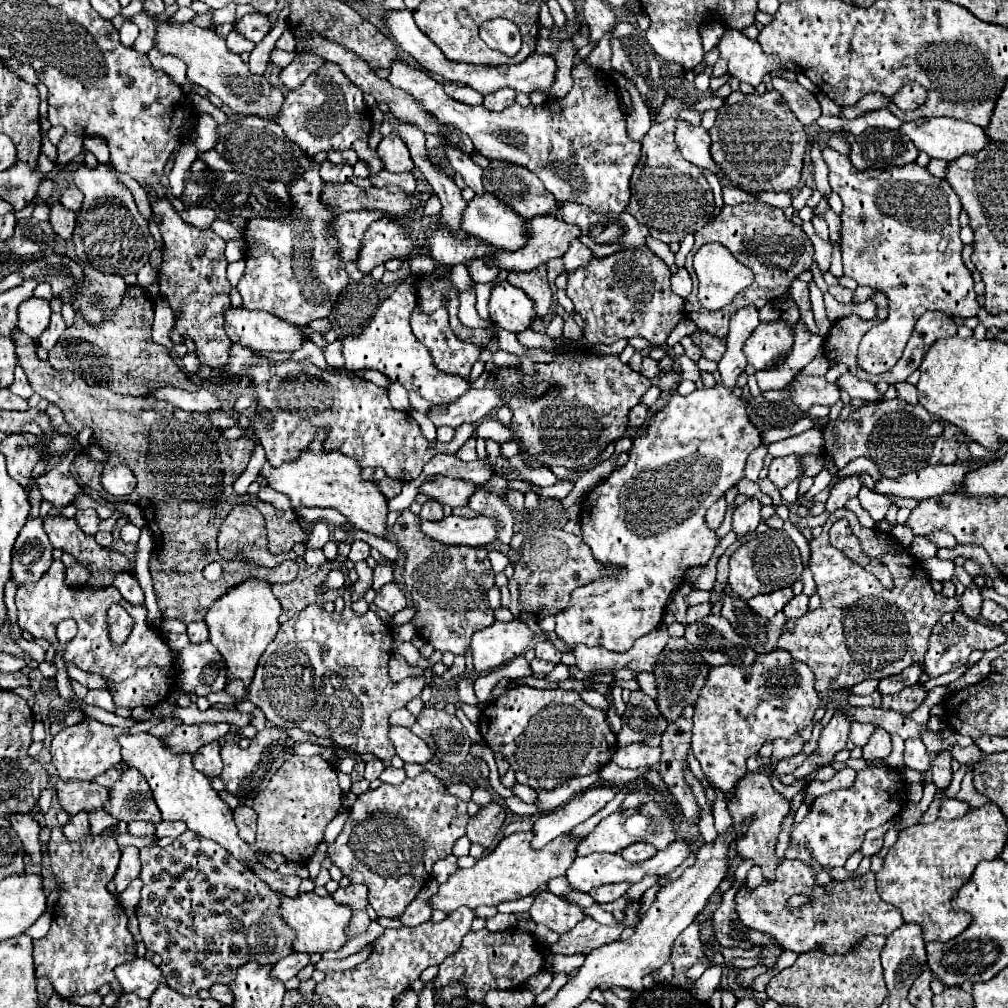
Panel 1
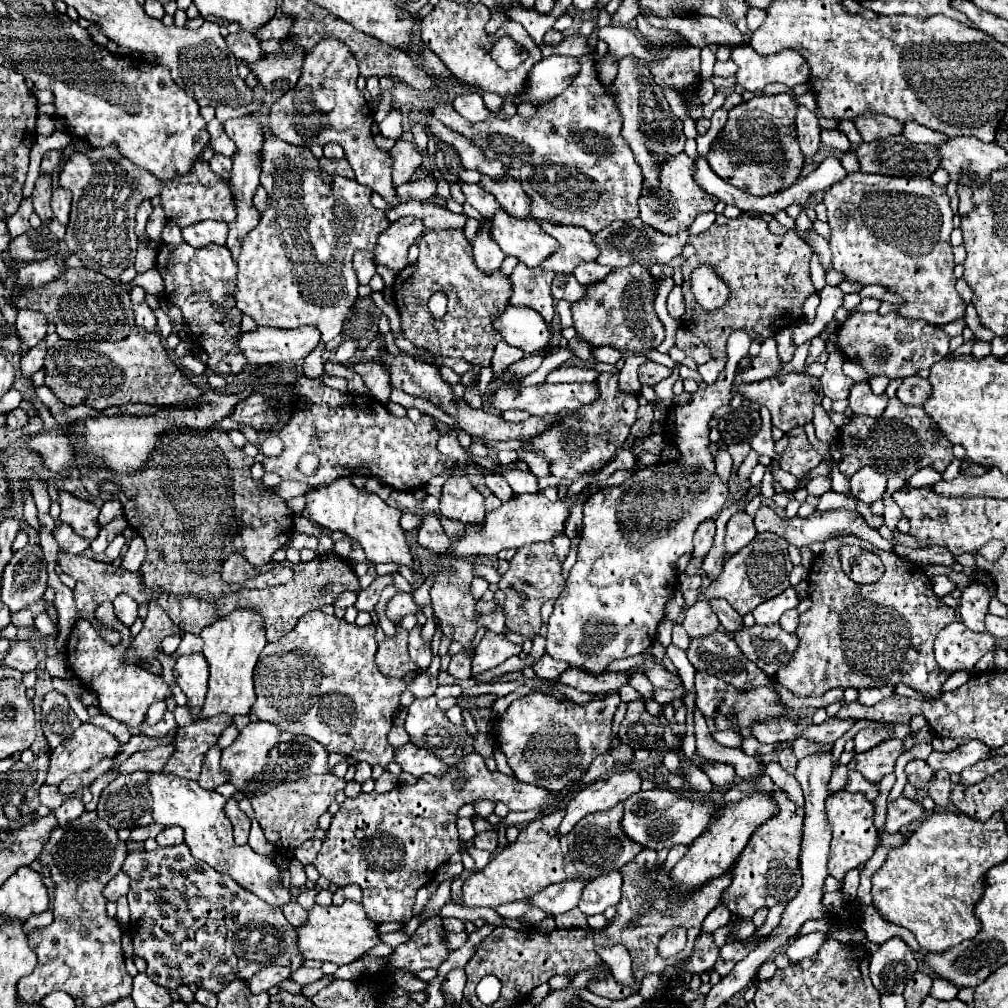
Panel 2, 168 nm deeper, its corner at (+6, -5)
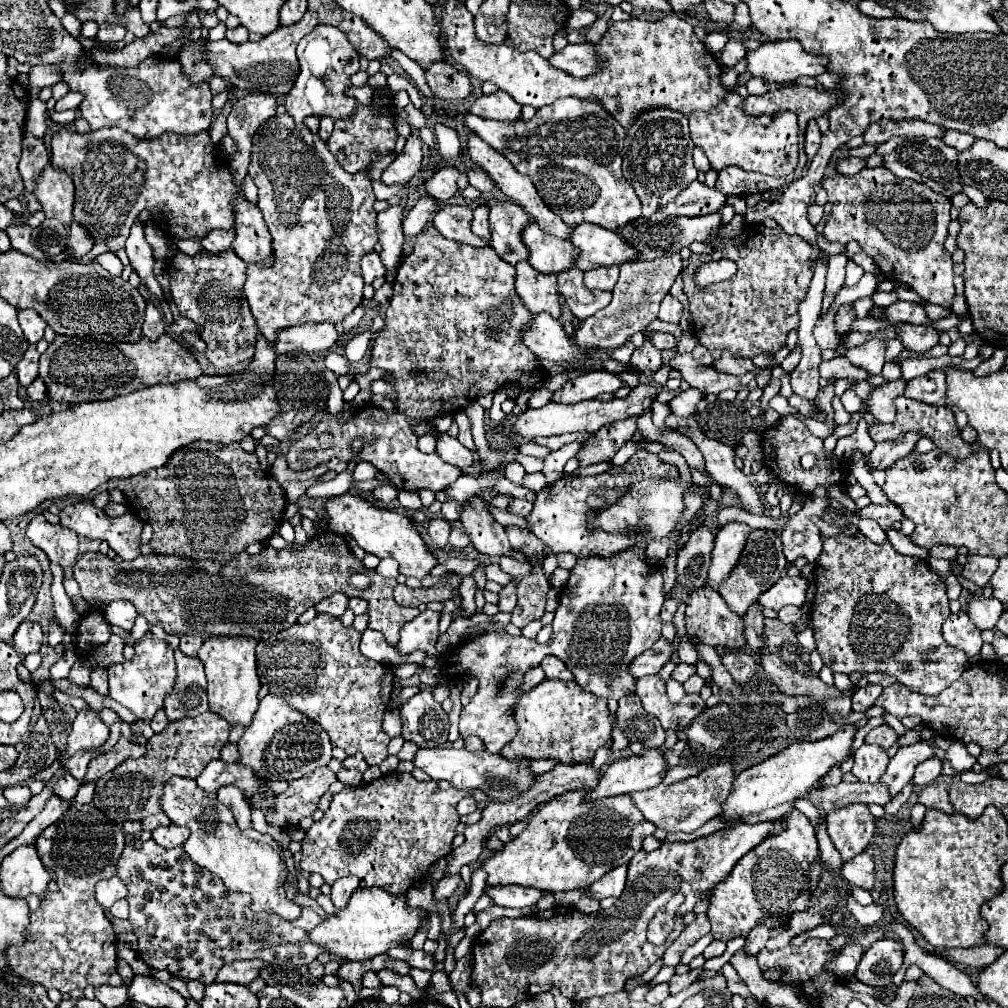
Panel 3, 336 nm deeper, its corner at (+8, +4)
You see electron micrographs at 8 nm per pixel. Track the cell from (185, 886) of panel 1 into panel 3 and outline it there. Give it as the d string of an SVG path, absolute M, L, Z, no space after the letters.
M128 838L124 854L116 864L118 876L128 886L128 904L130 916L128 920L134 926L134 934L138 940L138 956L154 970L168 970L172 976L180 976L186 980L200 980L204 984L214 982L218 970L236 960L252 960L260 958L268 964L286 964L292 962L294 966L304 966L316 960L318 954L326 952L320 946L312 944L308 934L300 928L294 928L288 920L278 918L272 910L254 912L252 898L248 894L234 892L216 878L210 870L194 864L184 846L176 848L162 848L154 840L142 842L140 838Z

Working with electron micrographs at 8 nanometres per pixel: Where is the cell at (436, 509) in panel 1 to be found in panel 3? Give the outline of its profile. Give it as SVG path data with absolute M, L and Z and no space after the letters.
M436 516L430 520L428 524L428 534L432 538L432 542L438 546L438 548L444 548L448 544L448 534L450 534L450 524L448 520Z

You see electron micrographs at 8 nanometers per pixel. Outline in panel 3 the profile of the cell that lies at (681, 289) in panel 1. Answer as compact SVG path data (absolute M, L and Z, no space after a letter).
M666 294L664 300L662 300L662 304L660 304L658 318L664 320L664 322L676 322L678 324L680 318L682 318L682 310L684 310L682 302L678 298L674 298L672 294Z

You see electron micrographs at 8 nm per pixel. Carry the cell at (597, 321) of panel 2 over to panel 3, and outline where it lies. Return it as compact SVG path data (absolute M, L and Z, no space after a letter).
M644 330L644 336L648 342L652 342L652 346L656 346L658 350L664 350L664 348L676 348L676 340L672 334L666 334L666 332L648 332Z

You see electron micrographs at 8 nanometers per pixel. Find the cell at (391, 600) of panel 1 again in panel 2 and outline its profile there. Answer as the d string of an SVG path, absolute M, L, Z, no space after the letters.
M396 593L396 595L392 597L392 601L388 603L388 607L386 607L388 619L390 619L390 621L402 619L402 617L408 615L408 613L420 613L420 605L414 603L414 599L412 599L410 593Z

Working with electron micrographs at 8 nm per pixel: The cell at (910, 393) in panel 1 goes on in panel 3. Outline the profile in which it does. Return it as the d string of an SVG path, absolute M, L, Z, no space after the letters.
M932 370L926 376L918 376L918 378L908 380L904 396L932 404L932 406L944 406L944 390L946 390L944 372Z

